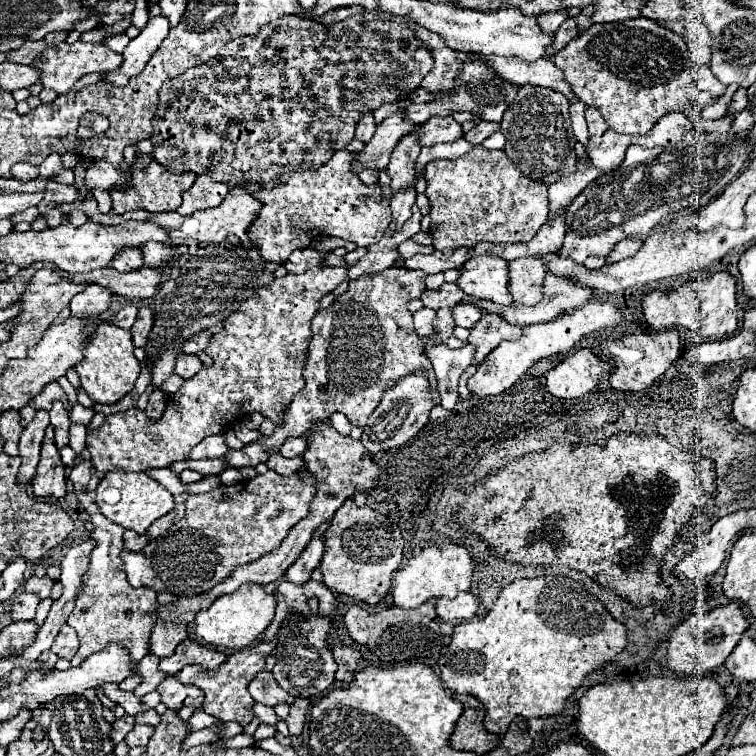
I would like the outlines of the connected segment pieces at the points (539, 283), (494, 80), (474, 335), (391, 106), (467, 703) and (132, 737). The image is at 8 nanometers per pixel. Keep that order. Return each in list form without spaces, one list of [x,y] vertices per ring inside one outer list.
[[[521,257],[509,263],[509,291],[515,303],[533,305],[543,299],[543,279],[547,269],[539,257]]]
[[[471,53],[471,59],[465,63],[463,71],[459,73],[459,87],[451,87],[451,91],[439,91],[433,101],[409,105],[407,115],[413,123],[423,125],[427,119],[431,119],[435,115],[445,117],[445,115],[457,113],[457,111],[469,111],[485,121],[501,123],[501,117],[503,117],[505,109],[511,105],[511,101],[515,99],[517,89],[519,89],[517,85],[507,83],[505,79],[499,79],[499,75],[495,75],[495,71],[491,71],[491,67],[487,67],[487,57]]]
[[[487,313],[475,329],[471,329],[471,345],[475,347],[473,365],[479,365],[501,341],[513,341],[523,327],[505,323],[499,315]]]
[[[387,103],[387,105],[381,105],[379,109],[375,109],[375,111],[373,111],[373,115],[375,115],[375,123],[385,121],[385,119],[387,119],[387,117],[391,117],[393,113],[397,113],[397,103]]]
[[[459,695],[463,701],[463,715],[457,721],[457,727],[451,735],[451,745],[453,749],[461,751],[473,751],[477,755],[485,755],[491,749],[499,745],[499,735],[489,733],[483,727],[483,717],[485,717],[485,707],[483,703],[473,697],[473,695]]]
[[[135,725],[135,727],[127,733],[125,741],[127,741],[129,747],[147,745],[147,741],[151,739],[151,735],[153,735],[153,727],[151,727],[151,725]]]

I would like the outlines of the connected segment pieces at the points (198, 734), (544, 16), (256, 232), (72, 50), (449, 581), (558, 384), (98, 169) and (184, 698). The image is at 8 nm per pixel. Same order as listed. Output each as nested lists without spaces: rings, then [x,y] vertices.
[[[207,727],[207,729],[201,729],[201,731],[195,731],[191,735],[187,735],[183,747],[195,747],[195,745],[203,745],[203,743],[215,743],[223,739],[219,733],[217,733],[217,727]]]
[[[549,11],[549,13],[541,13],[541,15],[537,17],[537,21],[539,21],[539,27],[541,27],[543,31],[555,33],[555,31],[559,29],[559,25],[561,25],[567,17],[569,17],[567,11]]]
[[[341,149],[335,151],[329,163],[315,171],[295,173],[285,185],[271,191],[257,191],[255,199],[261,203],[257,219],[247,229],[247,237],[259,249],[263,261],[285,263],[295,249],[309,247],[317,235],[331,235],[369,247],[377,243],[391,223],[389,201],[381,185],[363,185],[351,169],[355,153]]]
[[[55,43],[47,45],[47,49],[35,59],[33,63],[41,71],[41,83],[49,89],[55,89],[57,93],[67,93],[73,89],[73,83],[81,79],[87,73],[107,73],[113,69],[119,69],[123,65],[123,55],[113,53],[107,45],[103,43]]]
[[[439,543],[421,551],[421,555],[409,559],[395,575],[393,601],[401,609],[415,609],[431,597],[455,597],[459,591],[471,589],[473,579],[471,553],[457,543]]]
[[[579,349],[551,369],[551,395],[577,399],[589,393],[609,371],[611,365],[595,357],[591,349]]]
[[[127,145],[127,149],[125,149],[125,163],[119,169],[117,167],[111,167],[111,163],[107,163],[105,159],[95,161],[93,167],[87,169],[85,185],[89,189],[93,189],[93,187],[111,189],[113,185],[123,185],[127,181],[127,177],[129,177],[129,171],[131,171],[131,163],[133,163],[135,153],[137,153],[137,147],[135,145]]]
[[[165,677],[163,683],[159,683],[157,693],[161,695],[161,703],[165,703],[169,709],[183,709],[183,707],[201,707],[203,703],[203,691],[195,685],[179,683],[179,679]]]

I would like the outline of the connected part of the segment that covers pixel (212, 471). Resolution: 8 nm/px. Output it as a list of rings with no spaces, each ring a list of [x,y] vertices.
[[[223,458],[179,461],[169,467],[177,474],[185,469],[191,469],[199,472],[202,476],[219,475],[227,468],[229,468],[229,465]]]

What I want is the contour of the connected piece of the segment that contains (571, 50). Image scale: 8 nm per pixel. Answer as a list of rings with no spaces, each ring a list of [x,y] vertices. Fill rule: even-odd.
[[[639,17],[625,23],[595,23],[559,51],[553,61],[563,69],[575,95],[585,105],[599,109],[613,131],[643,135],[663,115],[693,109],[699,89],[691,81],[695,65],[689,65],[689,55],[691,51],[683,37]]]

